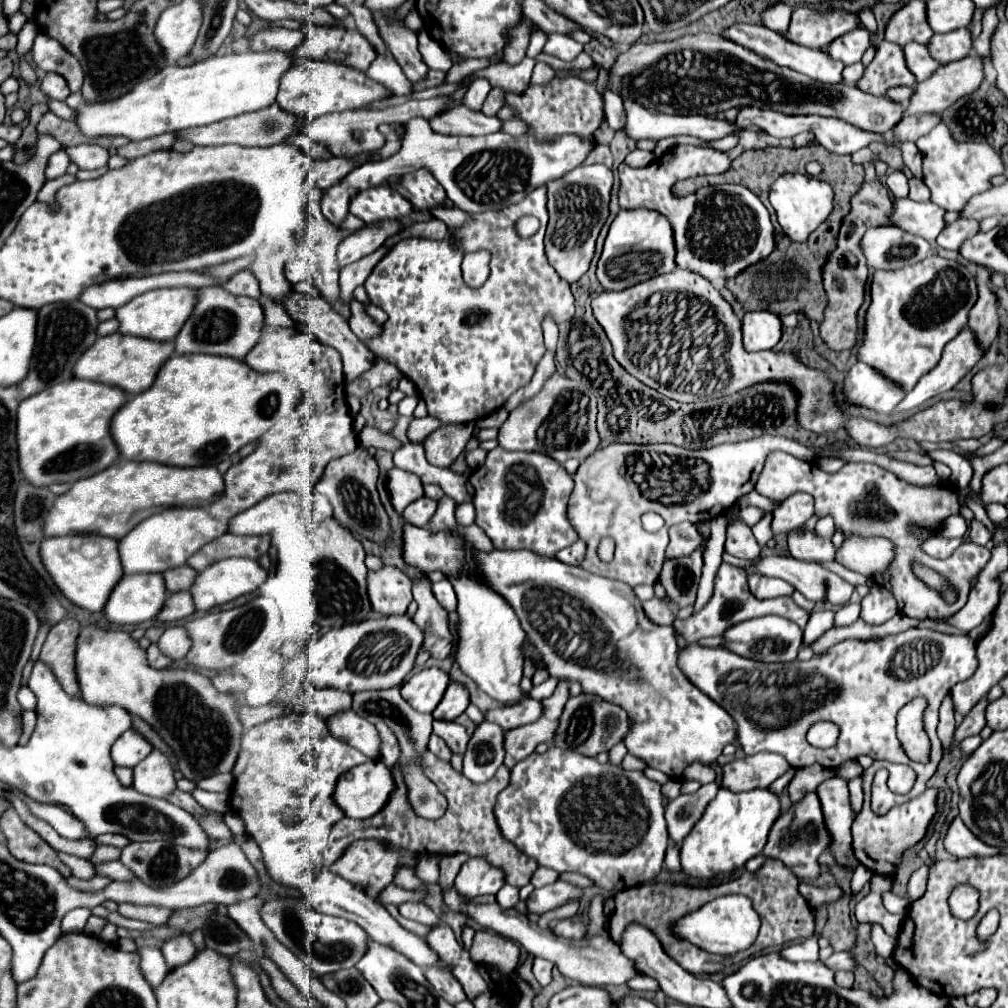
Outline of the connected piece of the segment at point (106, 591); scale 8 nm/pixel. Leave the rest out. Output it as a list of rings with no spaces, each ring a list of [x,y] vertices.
[[[69,534],[57,538],[45,538],[41,544],[41,558],[51,578],[59,590],[77,606],[101,612],[107,596],[113,592],[115,584],[123,576],[123,566],[119,564],[119,542],[105,536],[87,536],[87,534]]]

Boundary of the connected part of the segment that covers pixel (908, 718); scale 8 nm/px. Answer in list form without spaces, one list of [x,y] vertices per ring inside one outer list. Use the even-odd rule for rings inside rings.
[[[916,697],[899,712],[897,738],[911,760],[926,763],[929,760],[931,743],[923,729],[923,721],[920,717],[923,705],[925,709],[927,705],[925,698]]]

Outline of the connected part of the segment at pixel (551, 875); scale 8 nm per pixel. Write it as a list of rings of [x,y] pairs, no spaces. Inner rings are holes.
[[[539,866],[539,868],[533,872],[531,884],[533,884],[535,888],[541,888],[541,886],[547,886],[547,884],[557,882],[557,878],[559,878],[559,872],[555,872],[555,870],[551,870],[551,868]]]

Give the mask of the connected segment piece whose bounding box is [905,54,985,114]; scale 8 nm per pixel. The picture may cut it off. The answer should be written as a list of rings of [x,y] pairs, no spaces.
[[[971,54],[963,60],[955,60],[955,62],[949,62],[945,66],[939,66],[937,72],[921,82],[905,110],[905,114],[923,114],[923,112],[933,112],[933,114],[941,114],[945,108],[949,108],[951,104],[955,104],[955,100],[975,92],[975,88],[981,86],[983,78],[985,78],[985,72],[983,72],[983,64],[985,64],[985,58],[977,56],[977,54]]]

